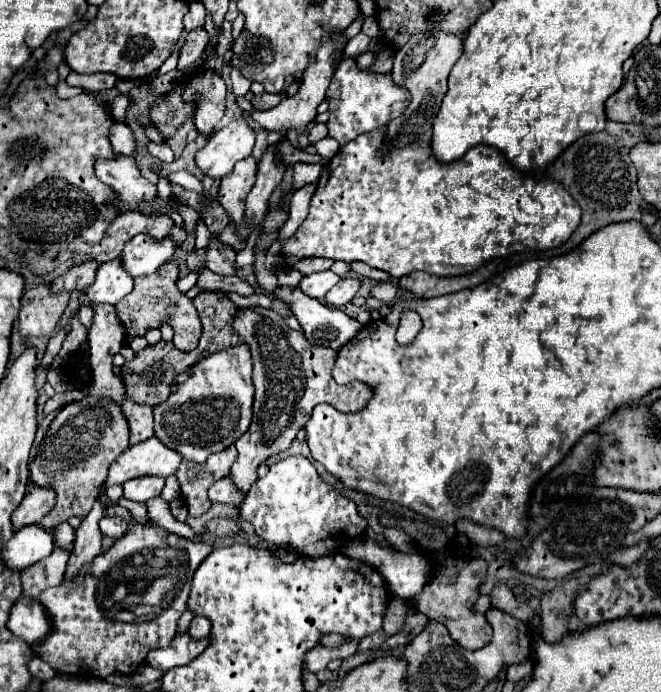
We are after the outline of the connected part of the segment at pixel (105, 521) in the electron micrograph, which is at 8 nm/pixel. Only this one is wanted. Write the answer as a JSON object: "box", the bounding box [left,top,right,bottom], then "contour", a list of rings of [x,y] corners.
{"box":[101,517,129,539],"contour":[[[103,517],[101,519],[101,533],[111,539],[121,539],[127,527],[129,527],[129,523],[123,521],[121,517]]]}

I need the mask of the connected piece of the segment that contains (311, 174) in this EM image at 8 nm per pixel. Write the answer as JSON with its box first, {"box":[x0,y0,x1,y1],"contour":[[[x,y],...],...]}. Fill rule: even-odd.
{"box":[293,163,321,187],"contour":[[[295,163],[293,165],[293,187],[303,187],[311,181],[317,181],[321,173],[319,163]]]}

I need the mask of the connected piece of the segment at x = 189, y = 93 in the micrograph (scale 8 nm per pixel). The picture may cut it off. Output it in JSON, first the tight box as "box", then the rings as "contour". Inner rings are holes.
{"box":[183,71,225,135],"contour":[[[205,71],[189,79],[183,97],[185,101],[195,101],[195,127],[201,135],[209,135],[225,111],[225,81],[215,71]]]}

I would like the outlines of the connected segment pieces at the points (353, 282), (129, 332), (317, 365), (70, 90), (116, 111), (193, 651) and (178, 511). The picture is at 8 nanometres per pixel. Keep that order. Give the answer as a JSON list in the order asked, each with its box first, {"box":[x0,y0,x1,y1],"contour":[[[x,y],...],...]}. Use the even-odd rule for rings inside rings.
[{"box":[323,279,359,307],"contour":[[[341,279],[331,291],[327,291],[327,295],[323,297],[323,303],[325,305],[331,305],[331,307],[341,307],[341,305],[347,305],[355,295],[357,295],[357,289],[359,289],[359,281],[357,279]]]},{"box":[115,261,201,351],"contour":[[[169,261],[161,265],[155,273],[147,277],[135,277],[135,287],[129,295],[125,295],[119,303],[115,303],[115,309],[119,311],[119,321],[125,327],[125,341],[133,337],[143,337],[149,329],[159,329],[161,323],[167,323],[173,327],[173,347],[179,351],[191,351],[197,347],[201,337],[201,321],[195,311],[195,305],[191,299],[187,299],[185,293],[177,287],[179,279],[179,265],[175,261]]]},{"box":[231,307,371,491],"contour":[[[263,307],[239,309],[235,317],[235,331],[251,349],[253,355],[253,421],[251,427],[235,441],[239,451],[237,461],[231,467],[231,477],[241,491],[257,481],[257,467],[271,455],[289,449],[291,441],[305,427],[311,411],[319,403],[331,403],[337,411],[353,413],[359,411],[371,397],[371,389],[363,382],[354,381],[347,385],[337,385],[331,379],[331,369],[335,365],[337,353],[311,345],[301,331],[287,327],[285,319]]]},{"box":[56,80,85,99],"contour":[[[60,80],[56,86],[57,95],[61,97],[61,99],[67,99],[67,97],[75,97],[75,95],[79,95],[79,93],[85,93],[85,89],[81,89],[81,87],[69,87],[65,80]]]},{"box":[107,95,129,121],"contour":[[[117,95],[113,101],[107,103],[107,109],[111,111],[111,117],[115,121],[125,121],[127,107],[129,107],[129,97],[127,95]]]},{"box":[147,631,209,671],"contour":[[[187,631],[185,633],[177,633],[177,637],[167,647],[149,651],[147,663],[153,665],[155,669],[169,671],[173,667],[191,663],[203,649],[207,649],[207,643],[209,643],[209,637],[199,641],[199,639],[191,639],[187,635]]]},{"box":[171,497,187,521],"contour":[[[175,497],[171,501],[171,513],[173,513],[173,517],[177,521],[185,521],[185,517],[187,517],[187,505],[185,505],[185,501],[181,497]]]}]

